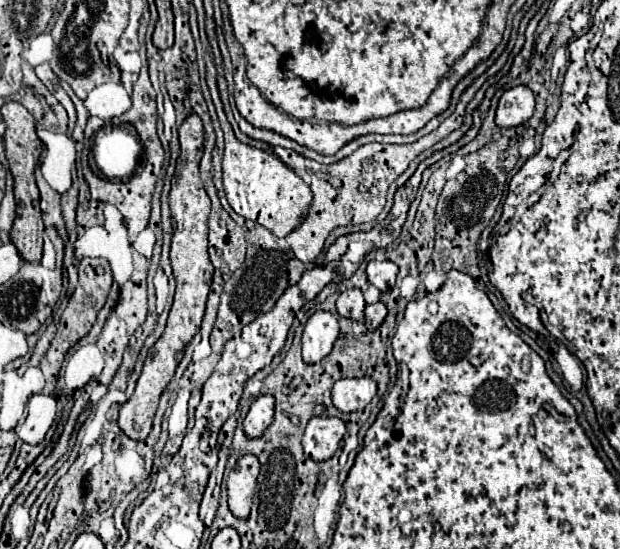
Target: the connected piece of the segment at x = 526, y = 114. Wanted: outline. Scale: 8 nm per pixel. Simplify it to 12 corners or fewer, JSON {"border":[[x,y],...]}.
{"border":[[518,85],[504,91],[496,109],[498,127],[526,123],[534,95]]}

